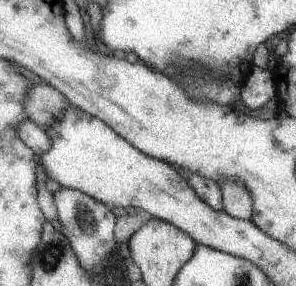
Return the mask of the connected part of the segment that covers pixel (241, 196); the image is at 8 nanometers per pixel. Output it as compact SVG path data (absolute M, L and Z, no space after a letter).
M220 181L222 209L236 219L250 219L252 215L252 197L240 181Z

